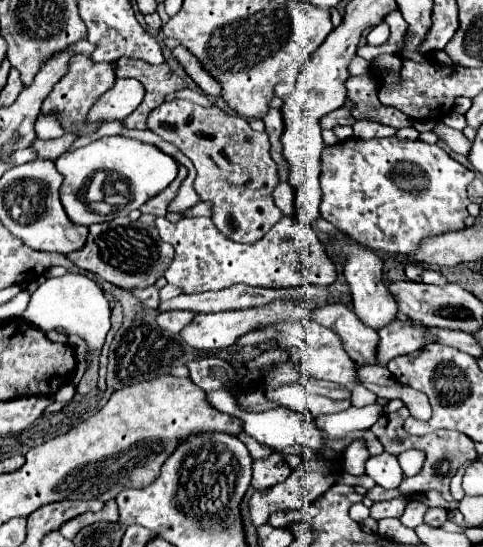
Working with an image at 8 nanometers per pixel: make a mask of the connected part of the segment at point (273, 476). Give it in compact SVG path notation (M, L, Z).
M273 454L267 458L257 458L253 460L253 482L251 486L255 490L271 488L279 482L283 482L291 474L291 468L283 460L281 454Z

